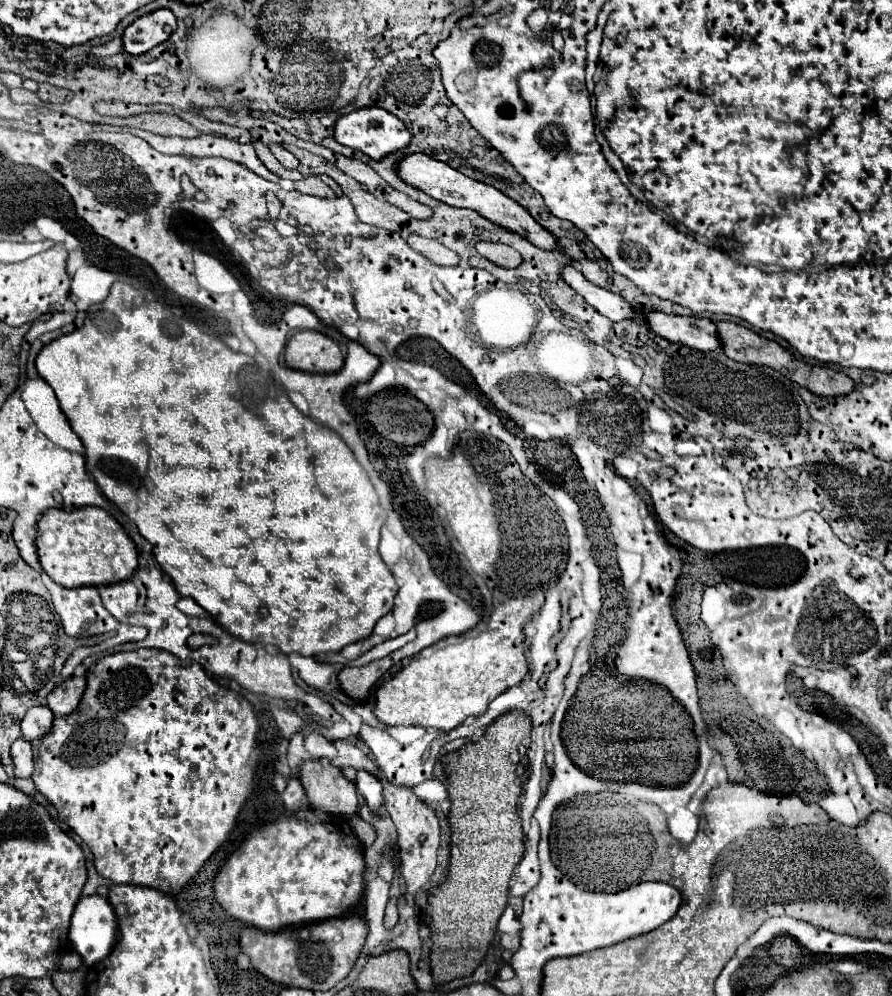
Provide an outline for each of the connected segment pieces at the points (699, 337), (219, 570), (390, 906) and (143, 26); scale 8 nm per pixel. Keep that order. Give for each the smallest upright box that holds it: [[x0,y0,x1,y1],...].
[[644,312,720,350],[36,282,398,656],[384,897,399,929],[122,8,176,56]]

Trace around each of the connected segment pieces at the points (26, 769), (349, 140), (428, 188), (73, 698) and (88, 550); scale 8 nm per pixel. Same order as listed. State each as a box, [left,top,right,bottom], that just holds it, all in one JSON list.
[[12,738,34,778],[334,106,412,160],[396,154,556,250],[48,676,86,716],[36,506,138,588]]

